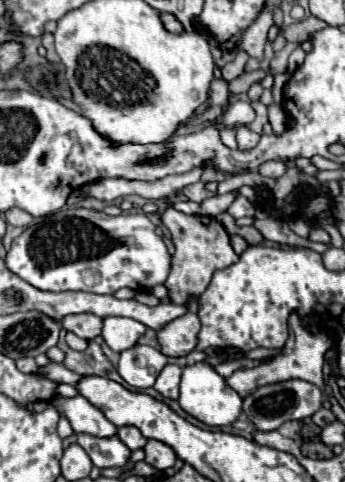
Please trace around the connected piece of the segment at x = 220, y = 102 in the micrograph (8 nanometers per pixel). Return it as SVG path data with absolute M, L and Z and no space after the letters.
M223 78L213 80L209 86L209 106L229 106L229 90Z

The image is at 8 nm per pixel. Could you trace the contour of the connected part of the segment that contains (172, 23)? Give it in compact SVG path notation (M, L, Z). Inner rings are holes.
M159 12L159 18L161 22L165 22L165 28L173 34L181 34L185 32L185 28L181 26L181 22L177 22L177 18L173 18L173 14L165 14L165 12Z

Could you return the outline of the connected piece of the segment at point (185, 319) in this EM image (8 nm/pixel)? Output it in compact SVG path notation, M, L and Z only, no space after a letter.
M193 312L169 322L163 330L157 332L161 352L169 358L191 354L197 346L197 330L201 330L201 322Z

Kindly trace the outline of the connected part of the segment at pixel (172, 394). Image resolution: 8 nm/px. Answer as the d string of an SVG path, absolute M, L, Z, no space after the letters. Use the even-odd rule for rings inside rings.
M167 364L161 370L161 374L157 376L157 382L153 388L159 394L163 394L165 398L177 400L179 398L179 380L181 380L181 368L177 364Z

